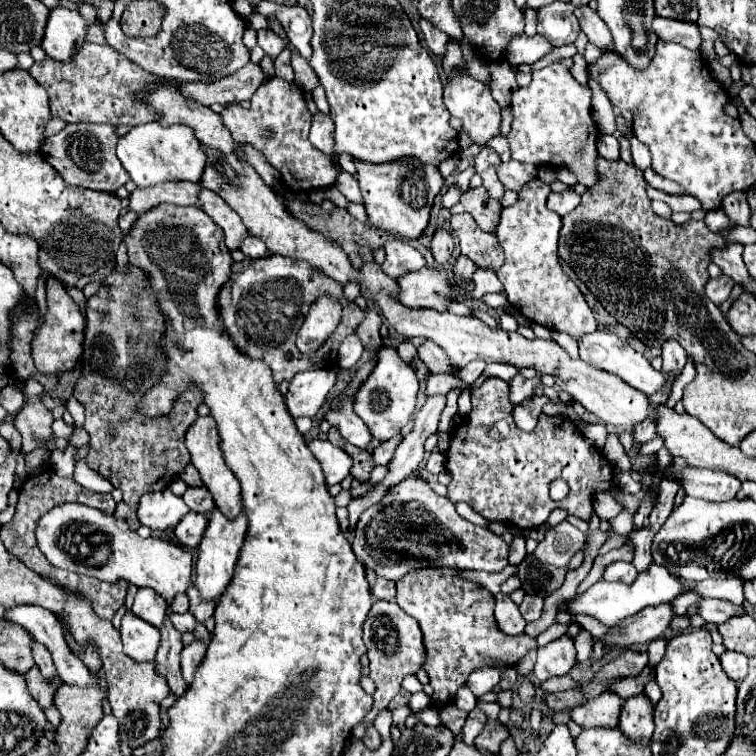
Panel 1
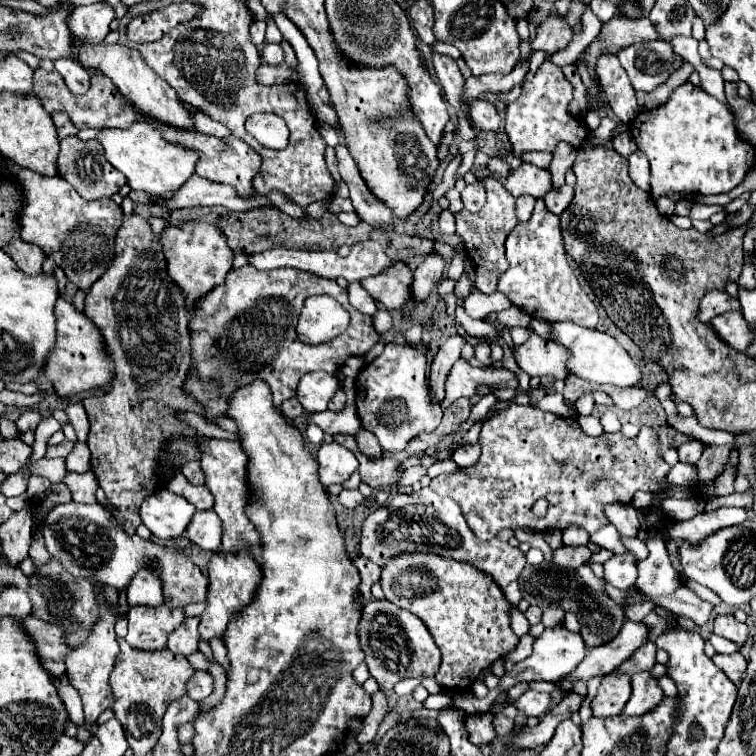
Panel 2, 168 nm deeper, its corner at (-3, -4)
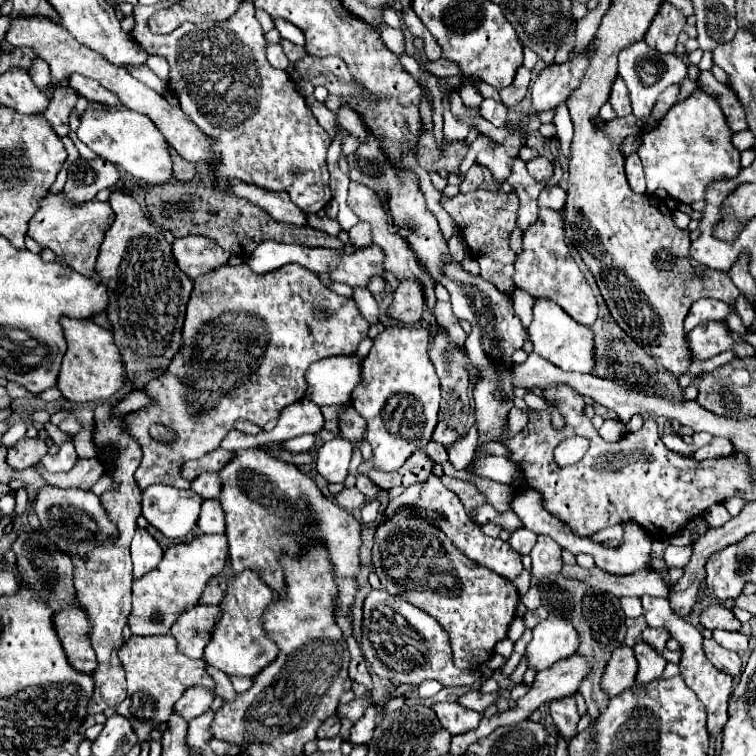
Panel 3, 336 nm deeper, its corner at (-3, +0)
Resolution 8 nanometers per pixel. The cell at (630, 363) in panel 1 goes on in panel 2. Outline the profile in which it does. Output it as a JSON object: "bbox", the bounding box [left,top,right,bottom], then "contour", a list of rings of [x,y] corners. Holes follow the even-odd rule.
{"bbox":[532,319,642,387],"contour":[[[534,319],[532,323],[534,333],[538,333],[544,339],[550,339],[562,347],[566,347],[570,351],[570,359],[568,359],[568,371],[572,371],[576,377],[594,381],[594,383],[608,383],[608,385],[616,385],[616,387],[638,387],[640,379],[642,379],[642,371],[638,367],[638,363],[624,351],[624,347],[620,343],[616,343],[614,337],[610,337],[608,333],[596,331],[596,329],[586,329],[580,327],[572,321],[540,321]]]}

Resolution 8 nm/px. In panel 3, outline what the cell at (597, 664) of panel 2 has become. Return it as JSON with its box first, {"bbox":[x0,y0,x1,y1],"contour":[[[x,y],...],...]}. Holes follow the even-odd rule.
{"bbox":[448,653,592,755],"contour":[[[574,653],[572,657],[568,657],[568,659],[564,659],[564,661],[558,661],[556,665],[552,665],[552,667],[548,667],[548,669],[544,669],[544,671],[538,671],[538,675],[536,675],[536,679],[534,679],[534,683],[532,683],[532,689],[530,689],[522,699],[516,701],[516,707],[514,707],[514,709],[510,709],[510,711],[502,713],[502,715],[494,715],[494,717],[490,717],[490,719],[482,717],[480,725],[478,725],[476,729],[472,729],[472,733],[454,735],[448,753],[450,753],[450,755],[464,755],[472,743],[484,739],[484,737],[490,735],[496,727],[500,727],[500,725],[514,725],[514,723],[518,723],[518,721],[528,719],[528,715],[530,715],[534,709],[538,709],[542,703],[552,703],[552,701],[558,701],[558,699],[566,699],[566,697],[576,695],[580,683],[588,677],[588,673],[592,673],[592,665],[588,663],[588,659],[586,659],[584,655],[578,655],[578,653]]]}

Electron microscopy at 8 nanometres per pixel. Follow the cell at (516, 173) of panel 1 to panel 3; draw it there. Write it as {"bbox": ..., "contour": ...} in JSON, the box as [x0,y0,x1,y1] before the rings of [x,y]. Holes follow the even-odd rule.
{"bbox":[526,157,554,181],"contour":[[[534,157],[532,161],[526,163],[526,169],[528,169],[528,173],[530,173],[536,181],[548,179],[548,177],[552,175],[552,171],[554,171],[552,163],[550,163],[546,157]]]}

